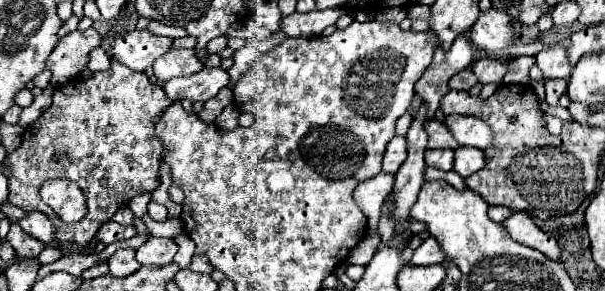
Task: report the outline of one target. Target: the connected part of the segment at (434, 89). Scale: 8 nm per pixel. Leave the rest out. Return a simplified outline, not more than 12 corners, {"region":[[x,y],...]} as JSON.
{"region":[[465,34],[451,50],[435,50],[431,66],[415,84],[435,118],[447,80],[469,68],[473,48]]}

